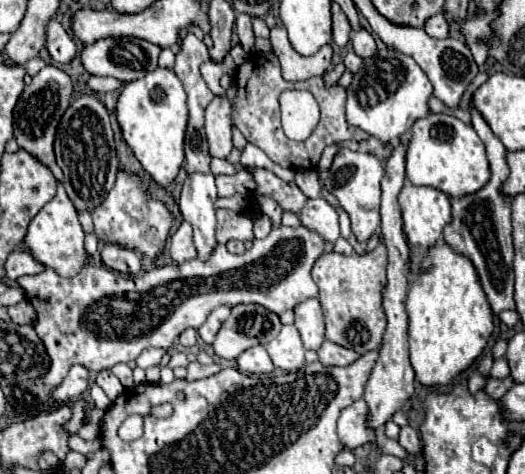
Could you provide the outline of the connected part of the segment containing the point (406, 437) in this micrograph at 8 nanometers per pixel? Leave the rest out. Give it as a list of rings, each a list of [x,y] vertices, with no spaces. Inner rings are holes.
[[[403,427],[403,429],[401,429],[399,443],[405,447],[405,451],[407,451],[409,455],[421,453],[421,439],[419,439],[419,435],[415,433],[413,427]]]

